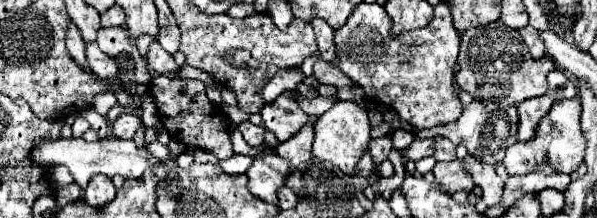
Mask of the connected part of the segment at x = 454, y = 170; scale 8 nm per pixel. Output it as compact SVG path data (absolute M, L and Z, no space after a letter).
M461 160L439 162L433 168L433 176L435 176L435 182L441 186L441 190L445 194L453 194L457 190L471 190L471 188L475 188L471 176L463 172Z

